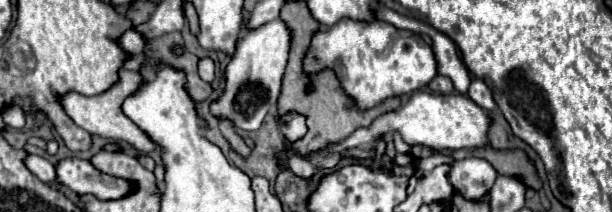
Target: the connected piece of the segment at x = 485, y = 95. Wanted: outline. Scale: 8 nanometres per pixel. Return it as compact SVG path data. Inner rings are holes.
M472 80L470 84L470 90L468 90L468 96L478 104L482 106L484 110L494 110L496 108L496 102L492 98L492 90L482 82L482 80Z

